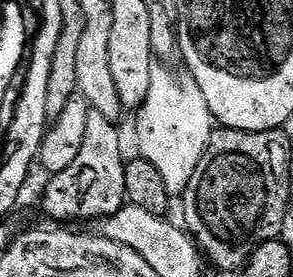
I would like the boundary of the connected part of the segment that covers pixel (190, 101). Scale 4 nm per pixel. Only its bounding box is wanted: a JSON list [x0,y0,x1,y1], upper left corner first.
[137,65,213,197]

